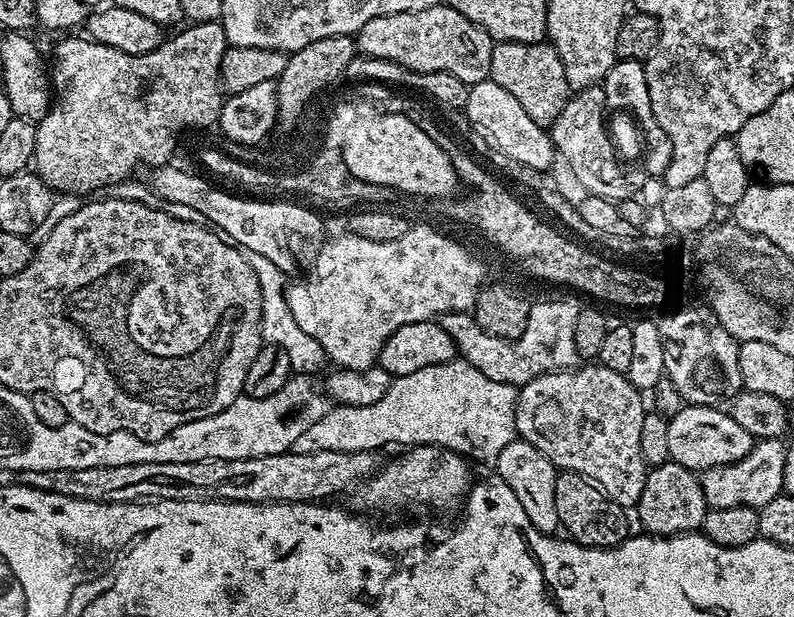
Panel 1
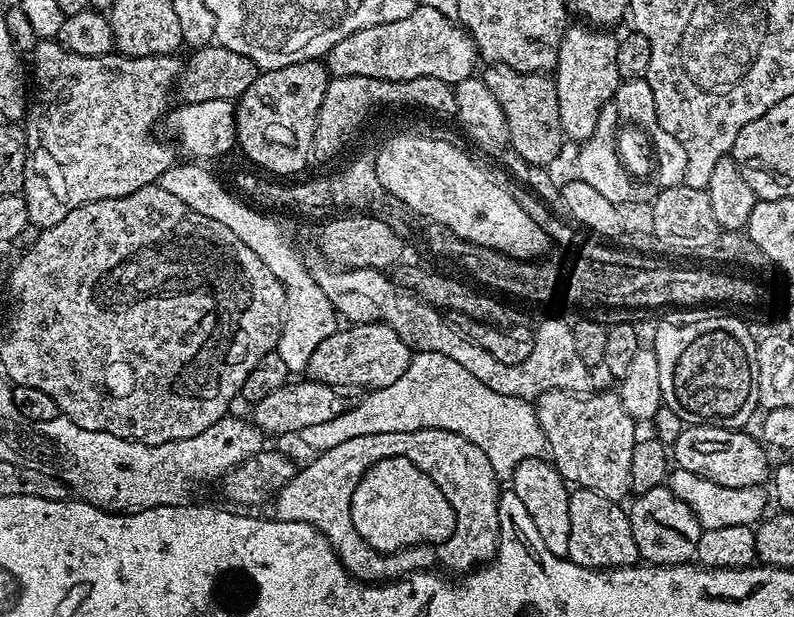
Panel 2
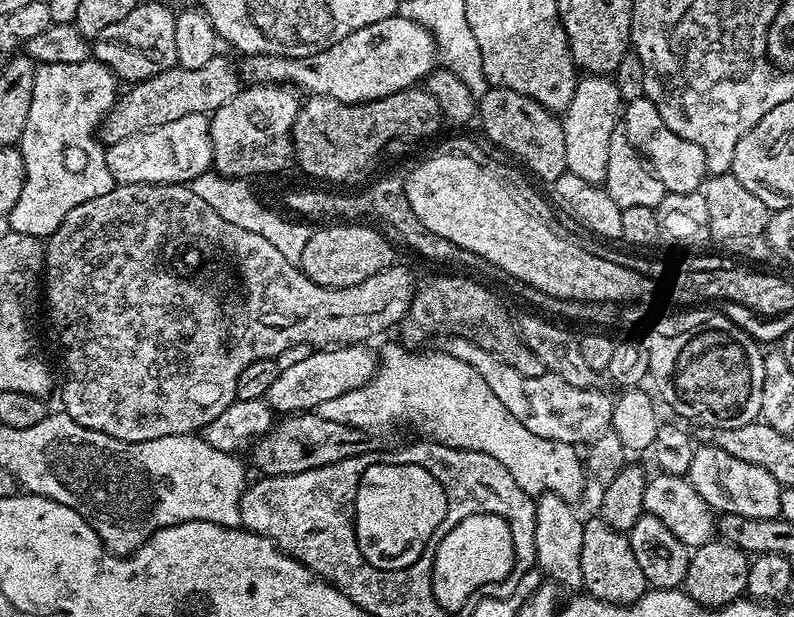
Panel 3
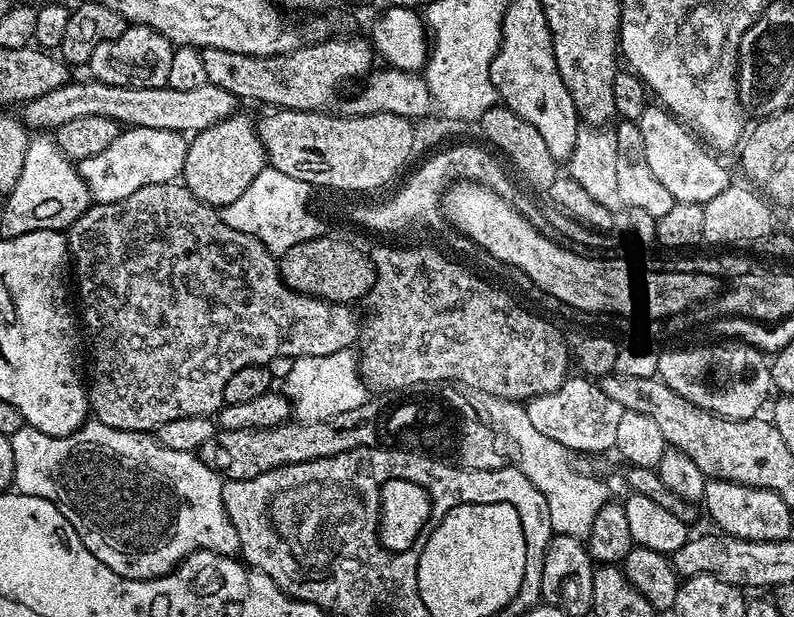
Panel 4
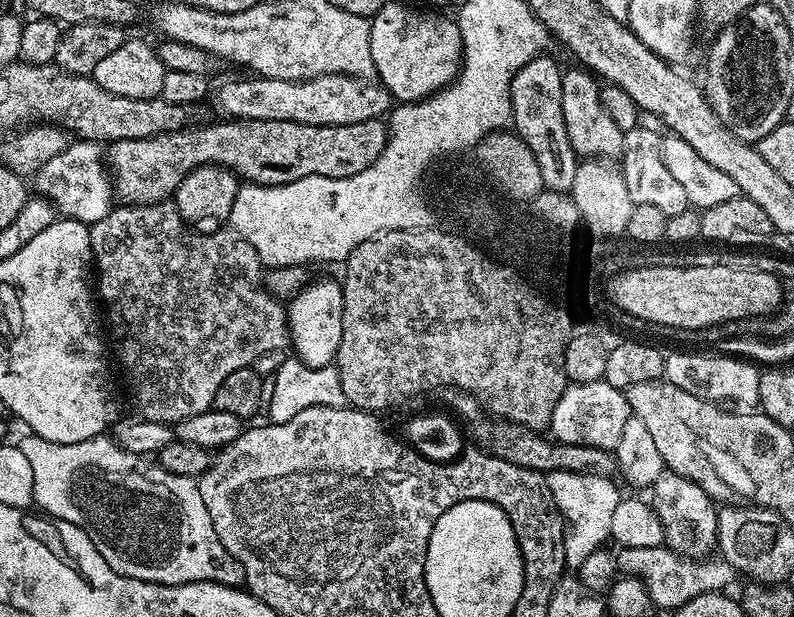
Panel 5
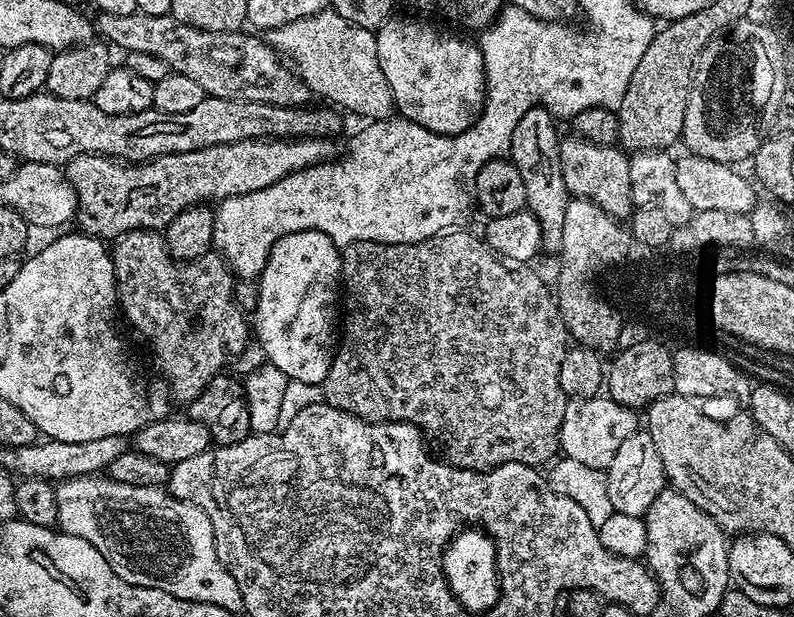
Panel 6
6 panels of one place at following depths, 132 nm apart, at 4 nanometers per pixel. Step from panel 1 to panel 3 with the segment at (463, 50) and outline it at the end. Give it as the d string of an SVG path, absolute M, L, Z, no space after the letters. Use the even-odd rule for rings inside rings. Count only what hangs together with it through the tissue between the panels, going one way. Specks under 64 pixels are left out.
M397 14L346 34L342 42L334 42L334 46L318 50L318 54L302 58L254 54L241 55L239 59L238 71L245 85L286 84L308 96L329 96L338 102L362 104L365 100L381 100L423 81L437 67L438 49L426 26Z

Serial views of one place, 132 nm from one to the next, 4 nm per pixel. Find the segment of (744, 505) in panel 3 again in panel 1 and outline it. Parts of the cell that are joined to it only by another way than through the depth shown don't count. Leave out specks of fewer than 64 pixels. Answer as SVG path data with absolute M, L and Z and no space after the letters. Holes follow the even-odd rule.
M690 404L671 416L668 425L671 463L681 464L693 470L738 462L750 454L754 443L753 436L742 430L742 426L734 422L732 415L720 408Z

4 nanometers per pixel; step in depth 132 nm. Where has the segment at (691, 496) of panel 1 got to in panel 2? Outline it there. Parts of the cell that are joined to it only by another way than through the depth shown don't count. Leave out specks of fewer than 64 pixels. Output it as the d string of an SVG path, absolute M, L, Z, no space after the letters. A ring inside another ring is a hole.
M666 486L648 490L637 495L627 509L630 526L634 530L634 542L638 542L640 560L648 566L665 564L686 564L696 560L698 538L701 534L698 518Z

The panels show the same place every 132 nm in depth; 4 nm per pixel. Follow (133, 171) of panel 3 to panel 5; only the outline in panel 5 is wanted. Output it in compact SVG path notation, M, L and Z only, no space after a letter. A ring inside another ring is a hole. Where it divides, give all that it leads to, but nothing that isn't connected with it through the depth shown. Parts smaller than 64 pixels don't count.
M74 140L69 143L66 150L57 157L50 158L49 162L39 168L35 174L34 183L41 191L39 193L51 200L63 217L81 220L84 224L91 226L108 216L114 202L114 182L105 162L106 152L99 141Z

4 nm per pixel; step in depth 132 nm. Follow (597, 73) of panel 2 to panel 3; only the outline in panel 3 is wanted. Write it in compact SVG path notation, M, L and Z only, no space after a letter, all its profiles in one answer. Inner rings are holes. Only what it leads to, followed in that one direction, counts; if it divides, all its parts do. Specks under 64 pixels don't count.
M584 74L576 81L574 98L570 98L570 106L562 113L564 137L566 138L566 169L590 184L603 185L606 178L606 162L610 160L610 134L622 120L622 101L618 94L615 79L604 74Z

